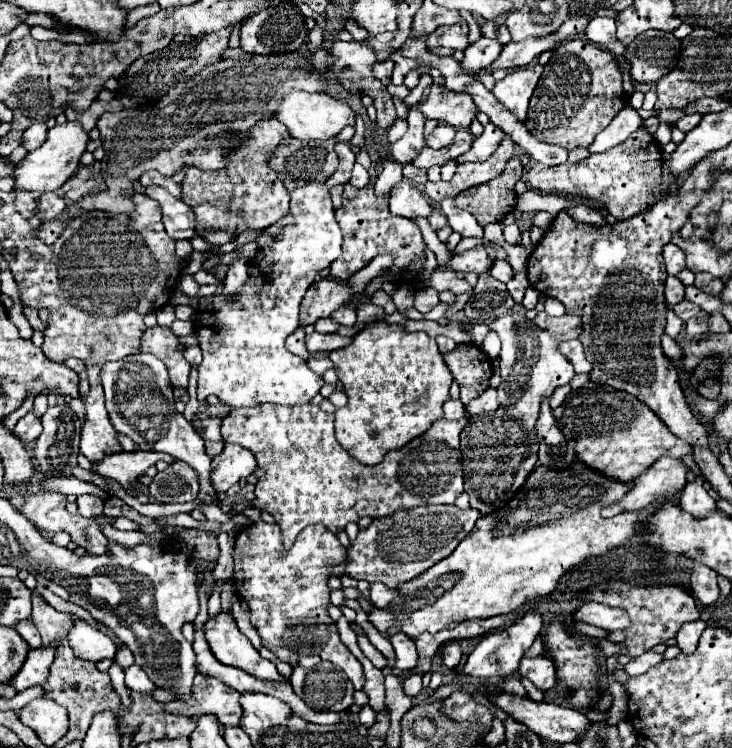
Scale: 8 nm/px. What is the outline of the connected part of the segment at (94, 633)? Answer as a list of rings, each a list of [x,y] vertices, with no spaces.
[[[85,620],[75,622],[73,630],[69,632],[69,646],[79,658],[91,660],[91,662],[115,658],[115,652],[117,652],[117,646],[113,644],[113,640],[103,632],[91,628]]]

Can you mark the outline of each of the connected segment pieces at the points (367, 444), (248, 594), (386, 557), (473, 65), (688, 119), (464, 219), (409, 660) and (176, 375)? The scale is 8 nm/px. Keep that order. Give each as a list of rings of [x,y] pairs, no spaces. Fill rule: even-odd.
[[[375,322],[369,328],[363,328],[349,346],[333,350],[327,356],[331,358],[337,378],[349,396],[347,406],[335,410],[337,442],[361,464],[379,464],[389,450],[403,448],[407,442],[427,432],[435,420],[443,418],[443,402],[449,398],[453,376],[437,348],[437,342],[425,332],[407,332],[401,324]]]
[[[259,520],[237,534],[233,558],[237,590],[249,604],[251,624],[259,632],[263,646],[291,666],[311,668],[317,662],[329,660],[341,666],[353,686],[361,690],[365,684],[363,668],[341,642],[337,626],[327,614],[331,594],[327,580],[333,566],[345,560],[345,548],[337,536],[319,524],[307,526],[287,550],[279,526]]]
[[[443,504],[419,506],[415,510],[401,510],[391,516],[377,518],[367,530],[361,530],[347,548],[345,574],[357,580],[385,582],[389,588],[397,588],[399,584],[413,580],[439,560],[449,556],[457,548],[457,544],[473,530],[479,516],[481,514],[475,508],[461,510],[455,504]]]
[[[479,38],[477,42],[469,44],[467,50],[465,50],[465,58],[461,60],[461,66],[465,72],[473,72],[473,70],[479,70],[479,68],[485,68],[485,66],[491,66],[493,60],[499,58],[503,50],[503,44],[497,42],[497,38]]]
[[[689,114],[689,116],[683,116],[681,120],[677,120],[675,124],[679,126],[679,130],[683,130],[683,132],[689,132],[689,130],[693,130],[699,122],[701,122],[701,114]]]
[[[449,196],[449,198],[443,198],[439,202],[439,208],[441,212],[447,216],[449,220],[449,226],[453,228],[453,232],[459,232],[461,236],[475,236],[475,238],[481,238],[483,236],[483,228],[477,224],[477,220],[467,212],[467,210],[459,210],[455,206],[455,198],[457,196]]]
[[[393,634],[393,638],[389,638],[389,642],[395,648],[395,666],[386,666],[382,673],[386,677],[391,673],[393,668],[399,670],[407,670],[414,668],[417,664],[418,654],[413,641],[405,634]]]
[[[153,326],[147,328],[141,336],[141,352],[149,352],[157,356],[169,370],[171,384],[175,388],[187,388],[189,380],[189,362],[183,358],[179,350],[179,338],[173,334],[169,326]]]

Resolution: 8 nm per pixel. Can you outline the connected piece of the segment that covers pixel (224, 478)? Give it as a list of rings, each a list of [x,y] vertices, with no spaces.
[[[227,442],[225,450],[213,458],[211,482],[217,488],[217,492],[227,492],[241,478],[251,476],[255,468],[257,468],[257,460],[253,458],[251,450]]]

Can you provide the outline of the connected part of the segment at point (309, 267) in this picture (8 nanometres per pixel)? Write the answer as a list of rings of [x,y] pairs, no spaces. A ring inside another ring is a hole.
[[[309,184],[309,186],[303,186],[303,188],[295,188],[291,192],[291,210],[289,210],[293,216],[295,216],[295,222],[291,226],[287,226],[277,238],[275,238],[275,244],[271,248],[259,248],[257,256],[251,260],[251,266],[249,266],[249,282],[245,284],[245,290],[241,292],[241,296],[235,300],[235,298],[225,298],[221,294],[217,294],[213,298],[213,304],[209,308],[203,308],[203,310],[197,310],[193,322],[195,322],[195,332],[199,336],[199,346],[203,350],[203,362],[199,364],[199,390],[197,390],[197,400],[201,404],[205,404],[207,396],[215,394],[219,396],[221,402],[233,406],[234,408],[257,406],[257,404],[263,404],[263,402],[275,402],[275,404],[287,404],[287,406],[301,406],[301,404],[309,404],[311,398],[315,394],[319,394],[319,388],[325,384],[321,376],[313,374],[309,368],[307,368],[307,362],[295,354],[291,354],[287,348],[285,348],[285,338],[299,326],[299,304],[301,304],[301,298],[305,294],[305,290],[311,286],[311,282],[315,280],[315,276],[323,270],[323,268],[329,268],[331,262],[341,254],[341,230],[337,226],[337,220],[333,216],[333,206],[331,206],[331,198],[329,198],[329,190],[325,184]]]

